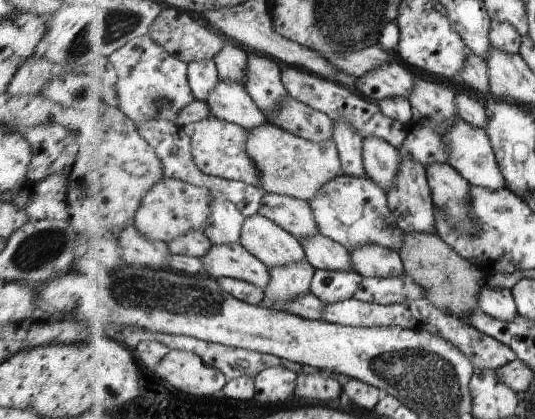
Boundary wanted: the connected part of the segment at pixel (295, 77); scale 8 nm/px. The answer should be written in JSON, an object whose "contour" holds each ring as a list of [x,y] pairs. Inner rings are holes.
{"contour":[[[283,65],[282,80],[287,88],[290,97],[297,98],[300,102],[311,106],[314,110],[325,112],[333,122],[346,119],[354,125],[363,138],[378,137],[387,140],[396,148],[401,148],[407,140],[408,127],[396,119],[390,118],[381,109],[379,103],[364,97],[358,92],[354,92],[350,87],[327,79],[312,71],[302,70],[300,67]]]}

